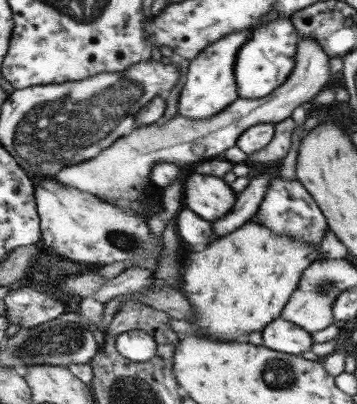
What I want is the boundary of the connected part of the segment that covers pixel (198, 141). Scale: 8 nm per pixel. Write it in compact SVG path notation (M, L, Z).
M299 38L299 42L296 45L296 52L294 57L294 64L292 67L292 70L290 71L290 74L284 79L284 82L279 87L276 87L276 90L274 90L271 94L268 94L266 97L262 99L242 99L242 98L236 98L226 109L220 111L218 114L215 114L214 116L209 116L208 118L184 118L183 116L180 116L179 114L174 115L170 120L167 120L166 122L163 122L162 124L159 124L158 126L155 125L155 123L142 126L142 127L136 127L132 132L129 132L128 134L125 134L124 136L121 136L120 138L117 138L108 148L105 148L104 150L101 150L94 158L90 158L86 161L79 162L78 164L72 165L72 166L65 166L62 169L60 169L56 174L54 174L53 178L56 179L60 184L75 188L76 190L81 190L90 194L93 194L94 196L100 197L100 198L115 198L115 199L126 199L129 201L136 200L137 198L142 198L142 196L146 196L146 192L150 192L150 190L156 189L153 182L150 178L150 169L153 164L157 164L157 162L170 162L174 163L176 165L177 162L180 162L180 164L190 164L192 162L200 162L200 160L209 160L214 158L217 154L220 154L220 152L224 152L227 148L230 148L230 146L234 146L236 142L236 138L238 138L238 135L241 132L244 132L244 129L247 129L249 126L254 126L258 123L279 123L280 121L286 120L286 118L290 117L290 114L292 114L292 111L298 107L301 106L301 104L309 102L312 100L317 93L319 93L323 88L325 88L328 85L328 78L330 78L331 72L330 72L330 65L329 65L329 56L322 50L322 47L319 45L314 38Z

